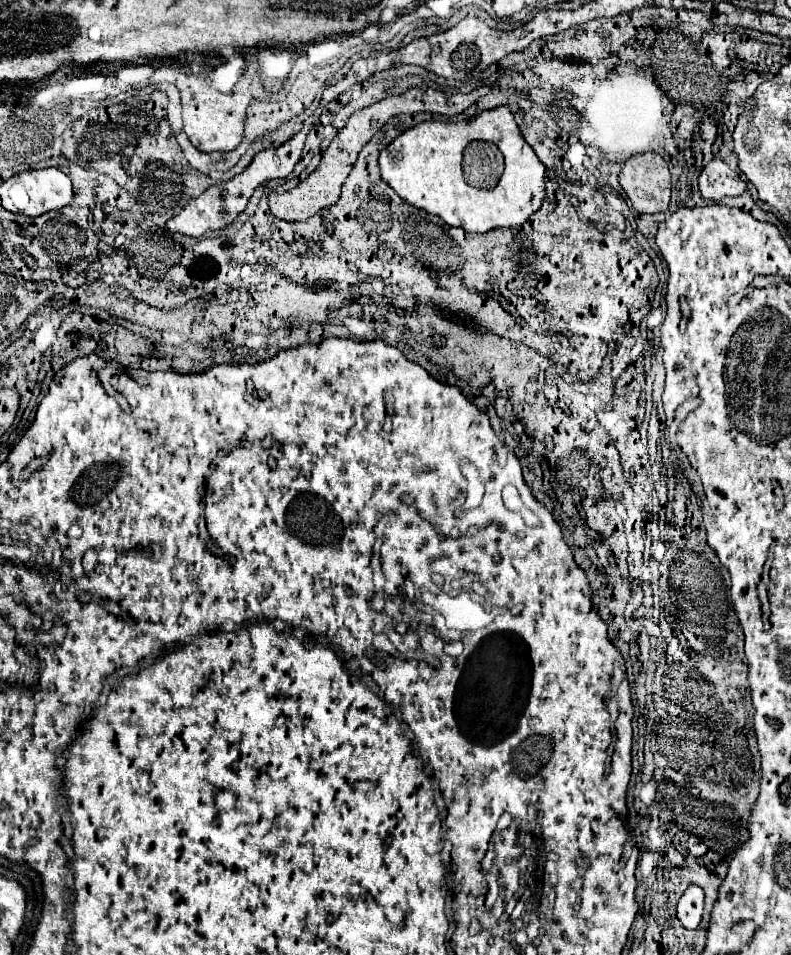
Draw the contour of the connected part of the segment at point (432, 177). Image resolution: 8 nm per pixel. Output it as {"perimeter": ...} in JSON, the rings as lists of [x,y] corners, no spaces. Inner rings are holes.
{"perimeter":[[[507,105],[483,111],[467,121],[419,123],[403,131],[381,151],[379,167],[383,181],[389,183],[405,201],[427,213],[439,215],[447,225],[461,227],[469,233],[487,233],[497,227],[519,227],[539,211],[545,199],[545,165],[523,139]]]}

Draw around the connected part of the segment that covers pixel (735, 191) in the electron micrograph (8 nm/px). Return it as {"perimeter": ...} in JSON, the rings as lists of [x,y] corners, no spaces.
{"perimeter":[[[713,159],[703,167],[699,175],[699,189],[705,199],[719,201],[723,197],[741,195],[747,185],[735,169],[731,169],[721,159]]]}

